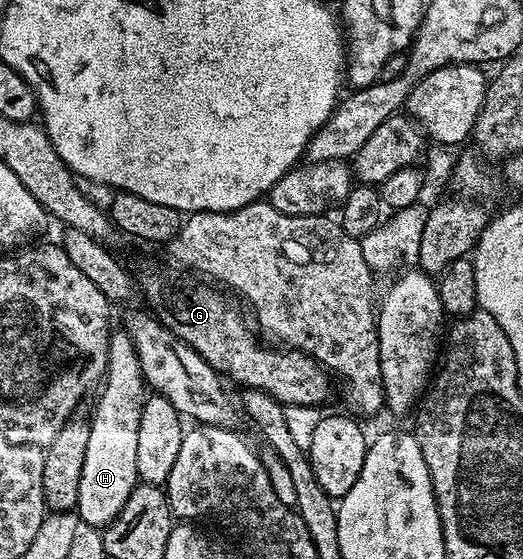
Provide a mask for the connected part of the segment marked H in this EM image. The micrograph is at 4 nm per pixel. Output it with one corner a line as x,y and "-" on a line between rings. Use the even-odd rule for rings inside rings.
116,329
108,337
108,370
99,388
100,400
96,403
96,416
90,419
90,441
86,441
86,461
82,461
82,481
78,481
78,501
74,508
79,522
88,527
103,529
122,513
122,505
136,488
136,454
138,453
138,425
142,421
142,409
146,398
146,384
142,365
134,347
134,341
123,329

